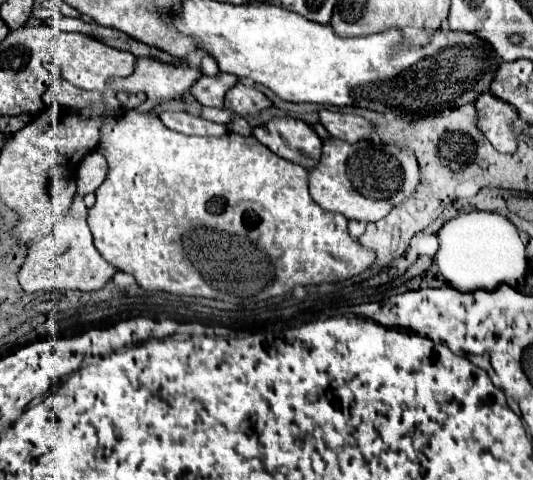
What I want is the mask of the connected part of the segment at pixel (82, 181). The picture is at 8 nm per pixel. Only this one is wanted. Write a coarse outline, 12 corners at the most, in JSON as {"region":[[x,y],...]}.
{"region":[[88,152],[76,170],[78,196],[106,178],[106,160]]}

